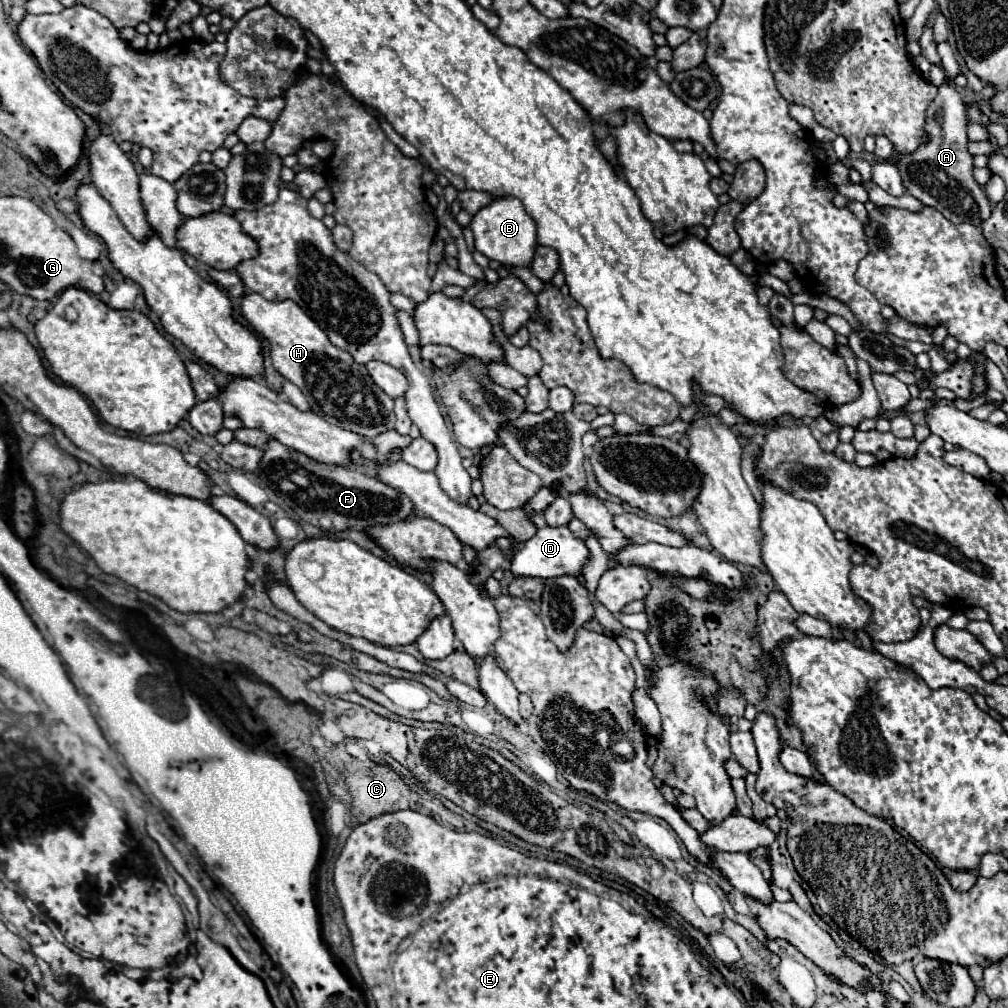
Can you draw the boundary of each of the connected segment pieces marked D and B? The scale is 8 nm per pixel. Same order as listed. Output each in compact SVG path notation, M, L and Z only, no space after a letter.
M559 526L559 528L539 528L529 540L525 540L521 544L521 548L517 550L517 554L511 558L509 570L515 576L531 576L531 578L553 578L553 576L561 576L561 574L573 574L579 576L585 560L587 560L587 546L583 540L575 538L567 526Z
M499 196L493 198L487 206L473 214L469 224L475 236L475 248L483 252L487 258L497 260L499 264L511 266L529 266L537 248L537 228L535 220L525 212L523 204L515 196Z

